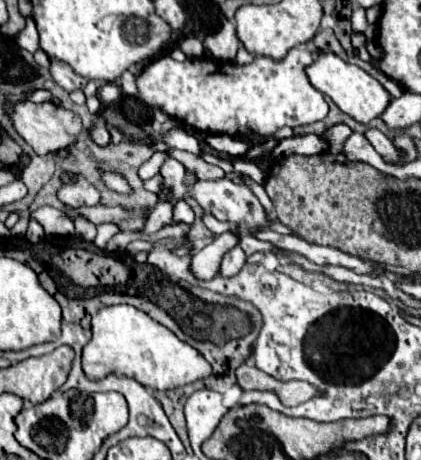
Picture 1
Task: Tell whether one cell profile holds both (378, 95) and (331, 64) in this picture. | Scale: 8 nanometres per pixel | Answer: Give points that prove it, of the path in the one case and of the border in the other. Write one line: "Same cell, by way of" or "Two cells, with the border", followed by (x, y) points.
Same cell, by way of (355, 78)

